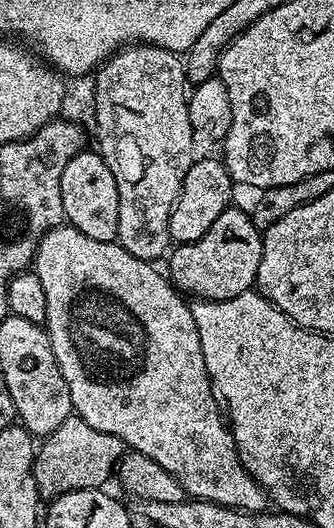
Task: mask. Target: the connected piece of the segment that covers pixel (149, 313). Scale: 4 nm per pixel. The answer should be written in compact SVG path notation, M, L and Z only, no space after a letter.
M72 226L49 229L49 233L37 244L35 271L39 282L43 282L43 295L47 298L47 314L43 327L49 333L49 345L55 354L55 362L59 362L59 370L67 382L67 390L71 390L73 411L83 417L88 424L95 426L95 430L103 430L103 434L115 434L115 438L125 443L126 449L147 454L147 458L159 462L163 470L177 477L186 497L215 502L219 506L239 508L246 512L266 511L267 493L241 465L233 434L227 427L227 420L219 407L218 397L213 395L213 387L209 384L207 366L203 362L203 346L199 346L199 330L195 326L192 307L187 303L186 297L173 287L168 275L164 271L156 272L153 268L156 267L150 261L127 254L127 250L123 250L120 244L95 242L95 238L87 238L87 234Z

